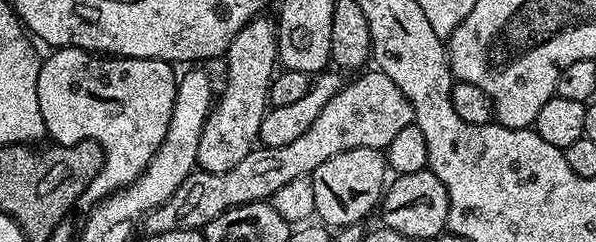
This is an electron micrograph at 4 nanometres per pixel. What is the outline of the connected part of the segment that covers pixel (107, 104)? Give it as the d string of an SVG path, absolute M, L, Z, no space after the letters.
M60 47L50 52L51 56L44 58L39 65L39 76L37 77L37 101L41 105L41 117L43 118L43 130L48 136L52 135L56 144L71 147L75 143L84 143L86 139L92 139L93 142L99 143L103 150L103 164L93 177L91 184L81 193L78 206L84 209L90 209L99 206L100 203L107 200L115 191L122 187L127 187L133 182L140 173L149 165L149 161L157 153L157 149L165 141L165 133L169 129L169 121L173 117L175 108L175 88L177 86L176 68L168 63L165 59L124 59L122 57L104 57L99 53L82 51L80 47Z

